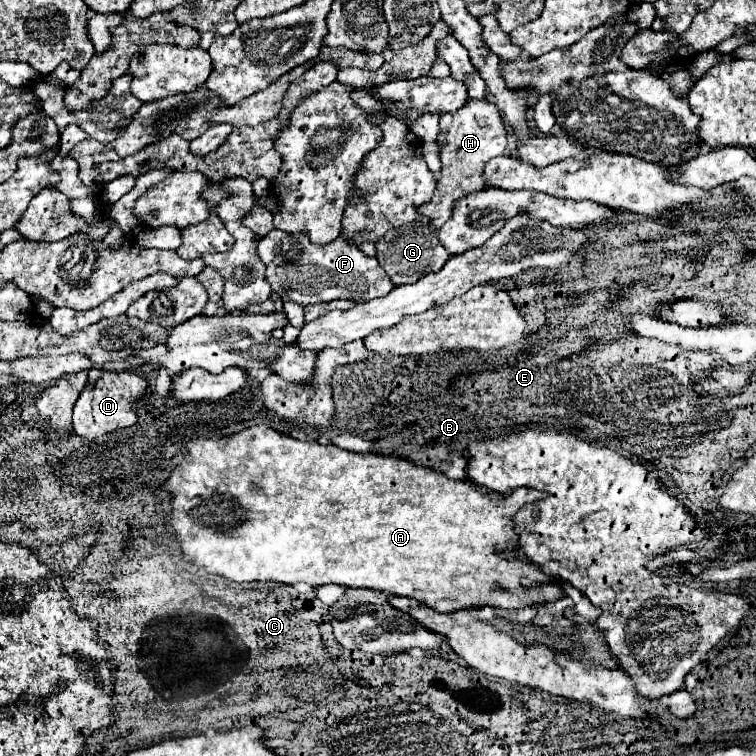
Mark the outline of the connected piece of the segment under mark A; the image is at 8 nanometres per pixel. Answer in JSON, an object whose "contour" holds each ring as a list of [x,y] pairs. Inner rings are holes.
{"contour":[[[255,425],[249,429],[243,429],[235,435],[229,437],[219,437],[219,439],[191,439],[187,441],[187,451],[189,455],[181,465],[177,465],[171,475],[167,477],[163,489],[171,493],[171,515],[169,515],[169,525],[175,531],[175,541],[181,545],[183,559],[187,563],[193,563],[197,567],[203,567],[205,571],[213,575],[221,575],[229,581],[235,583],[245,583],[245,581],[277,581],[285,585],[295,585],[295,583],[307,583],[311,587],[317,585],[327,585],[335,583],[341,587],[363,587],[363,589],[377,589],[385,591],[389,595],[399,595],[399,597],[411,597],[419,601],[425,607],[435,609],[437,613],[447,613],[447,611],[457,611],[465,607],[503,607],[503,609],[519,609],[525,605],[535,605],[535,603],[547,603],[555,601],[561,597],[561,585],[555,583],[551,577],[543,575],[537,567],[525,563],[515,555],[517,545],[515,545],[515,533],[513,533],[513,521],[511,515],[517,513],[527,503],[537,501],[537,491],[533,489],[517,489],[511,497],[499,497],[495,493],[485,493],[481,487],[471,485],[469,481],[453,481],[447,479],[443,473],[433,471],[429,467],[419,467],[415,463],[395,459],[395,457],[383,457],[377,453],[351,453],[345,449],[339,449],[335,445],[321,445],[317,441],[297,441],[289,435],[277,433],[269,425]],[[501,553],[511,555],[511,559],[503,559]],[[529,577],[533,581],[539,581],[539,587],[525,589],[521,585],[521,579]]]}

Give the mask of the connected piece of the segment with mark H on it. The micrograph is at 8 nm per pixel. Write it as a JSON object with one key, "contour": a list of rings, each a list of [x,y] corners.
{"contour":[[[469,99],[457,113],[445,113],[439,121],[439,159],[441,159],[441,175],[437,177],[437,189],[431,201],[417,207],[417,213],[429,217],[431,225],[437,229],[453,215],[455,201],[473,193],[487,189],[487,181],[483,179],[485,163],[491,157],[503,155],[507,147],[507,131],[501,121],[501,113],[493,103]]]}

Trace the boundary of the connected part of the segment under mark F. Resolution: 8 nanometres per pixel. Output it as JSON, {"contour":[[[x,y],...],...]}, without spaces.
{"contour":[[[273,229],[267,237],[259,239],[259,257],[267,265],[267,281],[271,283],[273,291],[281,295],[283,301],[295,301],[299,305],[311,305],[321,301],[333,299],[353,299],[356,303],[383,297],[393,289],[392,281],[385,275],[383,267],[375,257],[367,257],[355,243],[349,243],[345,237],[339,237],[327,245],[315,245],[303,233],[283,233]]]}

